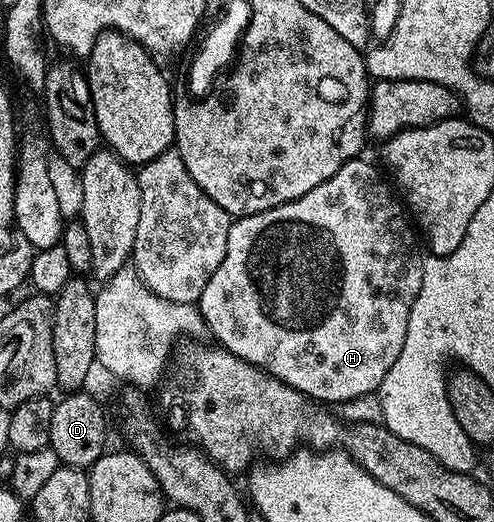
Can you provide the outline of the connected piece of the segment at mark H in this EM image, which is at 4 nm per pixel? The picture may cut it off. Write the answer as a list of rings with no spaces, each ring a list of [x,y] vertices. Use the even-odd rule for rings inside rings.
[[[356,157],[345,165],[341,165],[341,169],[337,169],[337,173],[329,177],[329,181],[305,193],[305,197],[282,203],[273,209],[265,209],[261,213],[236,218],[229,229],[225,257],[221,265],[217,265],[213,277],[209,277],[197,304],[206,323],[206,330],[210,334],[215,334],[214,342],[229,353],[249,361],[254,367],[260,367],[274,379],[279,379],[294,391],[300,391],[308,399],[318,401],[320,404],[342,405],[357,398],[374,396],[379,390],[385,373],[389,373],[389,365],[397,361],[397,353],[401,353],[401,345],[405,345],[405,329],[409,325],[411,306],[421,289],[424,260],[424,256],[419,255],[418,245],[415,244],[416,228],[400,196],[393,190],[392,184],[386,178],[384,179],[379,176],[379,171],[373,164],[366,163],[363,157]]]

